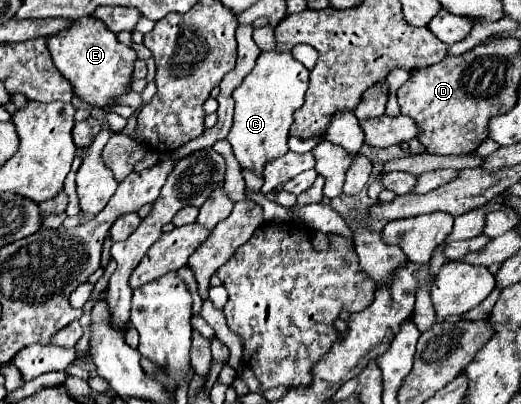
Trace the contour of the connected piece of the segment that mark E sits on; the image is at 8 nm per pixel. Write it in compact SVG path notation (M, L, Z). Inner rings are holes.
M85 16L75 20L75 24L55 36L47 38L49 52L57 70L71 82L73 94L95 108L107 108L121 94L129 92L133 80L133 64L137 60L135 50L121 44L117 36L103 26L101 20Z

